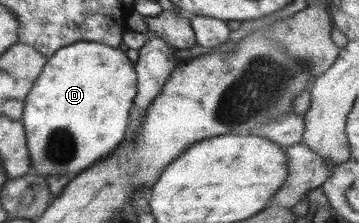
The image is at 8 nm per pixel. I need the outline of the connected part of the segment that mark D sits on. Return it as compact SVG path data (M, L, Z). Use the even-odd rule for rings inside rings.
M73 42L51 55L23 101L22 120L30 166L39 177L75 176L105 160L126 140L129 113L137 94L135 63L121 49L100 42Z

